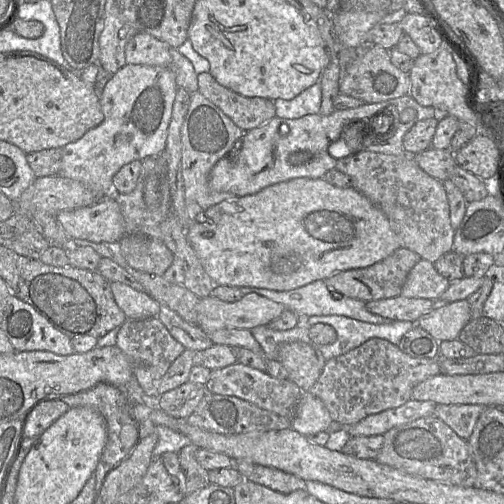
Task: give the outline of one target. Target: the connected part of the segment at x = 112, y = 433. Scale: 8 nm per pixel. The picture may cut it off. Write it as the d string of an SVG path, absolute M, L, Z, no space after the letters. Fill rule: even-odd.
M98 383L90 389L75 394L65 395L62 399L70 408L94 408L105 418L107 426L107 443L94 471L98 495L108 473L129 455L140 440L139 432L133 428L132 422L127 415L125 406L126 400L125 386L116 387L107 383Z

